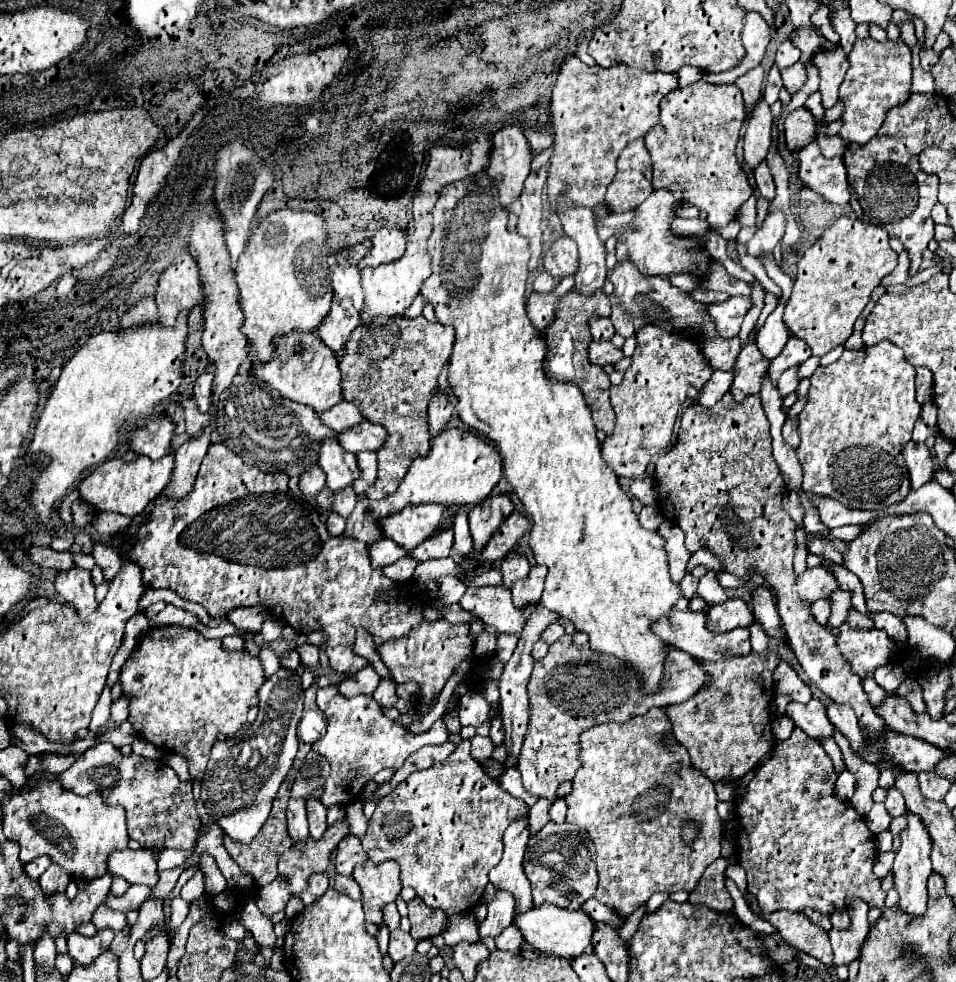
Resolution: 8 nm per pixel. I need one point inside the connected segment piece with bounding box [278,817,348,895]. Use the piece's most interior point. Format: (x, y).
(300, 861)

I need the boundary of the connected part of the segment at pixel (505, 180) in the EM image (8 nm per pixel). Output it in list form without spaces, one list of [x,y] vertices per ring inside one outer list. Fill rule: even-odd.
[[[506,125],[492,135],[494,155],[492,163],[486,169],[492,179],[500,179],[500,203],[510,207],[510,203],[520,195],[522,185],[530,173],[530,163],[534,155],[530,153],[528,141],[522,135],[522,125]]]

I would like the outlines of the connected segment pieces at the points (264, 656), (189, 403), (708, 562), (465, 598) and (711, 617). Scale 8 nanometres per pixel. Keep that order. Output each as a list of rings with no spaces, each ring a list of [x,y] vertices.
[[[262,647],[262,651],[258,653],[258,659],[260,659],[260,663],[262,663],[264,669],[266,669],[266,677],[270,677],[272,673],[276,673],[276,671],[280,669],[280,665],[278,665],[278,655],[276,655],[272,649],[268,649],[268,647]]]
[[[186,397],[186,399],[180,399],[176,401],[178,405],[184,407],[184,419],[186,419],[186,429],[190,435],[196,435],[200,429],[204,429],[204,425],[208,425],[210,421],[210,413],[200,413],[194,399],[192,397]]]
[[[702,545],[698,551],[694,551],[690,555],[690,561],[688,561],[688,571],[696,565],[704,565],[708,571],[716,571],[716,573],[722,573],[724,571],[724,565],[720,563],[720,559],[706,547]]]
[[[468,587],[466,593],[460,599],[460,607],[478,615],[486,625],[496,627],[498,633],[520,633],[524,629],[526,619],[540,607],[536,605],[528,605],[526,609],[516,609],[510,597],[510,589],[502,589],[502,587]]]
[[[728,599],[708,609],[708,629],[730,631],[736,627],[750,627],[754,621],[752,611],[742,599]]]

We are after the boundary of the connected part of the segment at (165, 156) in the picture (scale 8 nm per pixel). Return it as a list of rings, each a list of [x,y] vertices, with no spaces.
[[[170,141],[170,149],[154,149],[142,159],[136,183],[134,183],[134,195],[132,197],[142,197],[142,199],[152,199],[154,195],[160,193],[162,181],[166,173],[170,171],[172,163],[180,155],[180,145]]]

